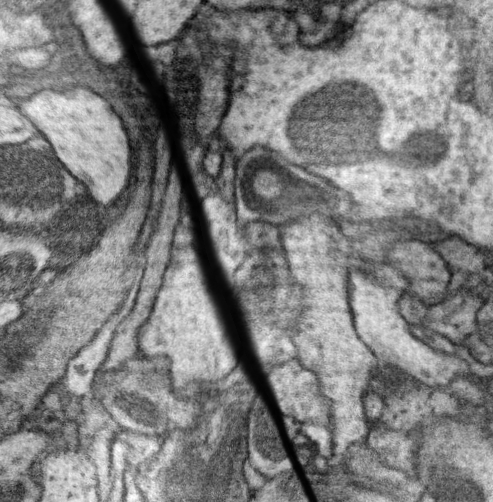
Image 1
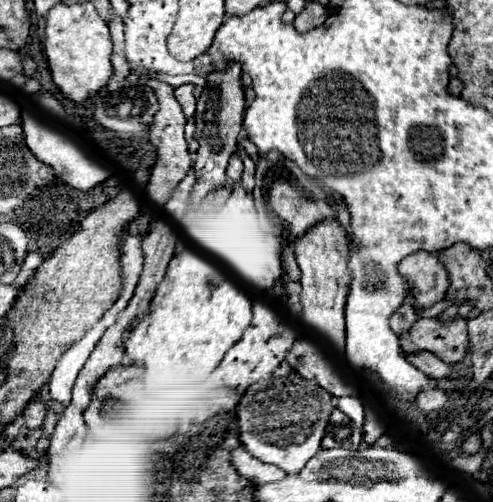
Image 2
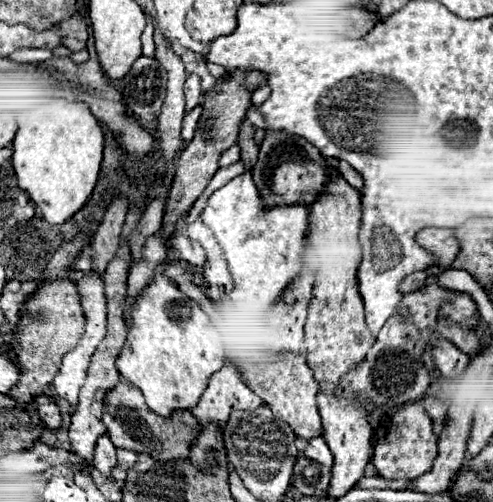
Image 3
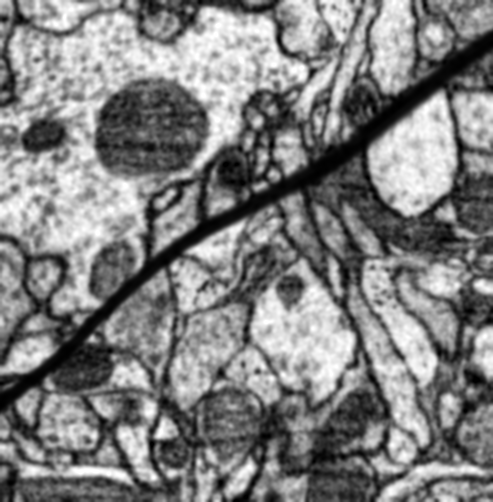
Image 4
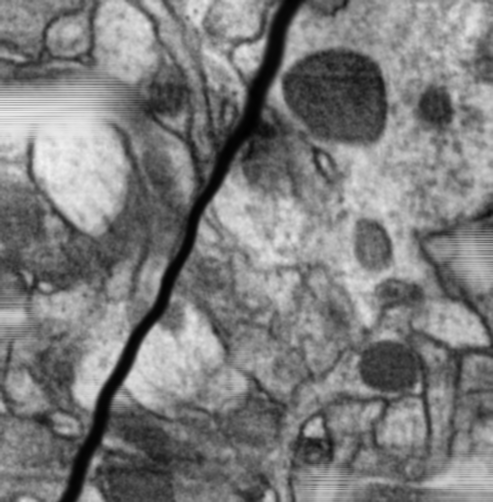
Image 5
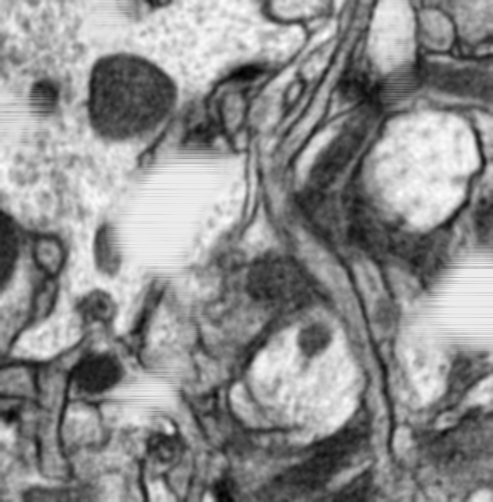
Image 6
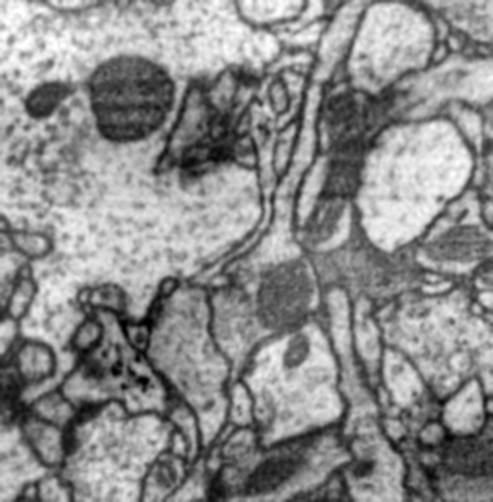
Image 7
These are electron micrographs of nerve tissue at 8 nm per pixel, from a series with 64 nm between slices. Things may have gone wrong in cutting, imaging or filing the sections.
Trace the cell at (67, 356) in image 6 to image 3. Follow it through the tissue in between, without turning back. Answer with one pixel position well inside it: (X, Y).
(448, 358)

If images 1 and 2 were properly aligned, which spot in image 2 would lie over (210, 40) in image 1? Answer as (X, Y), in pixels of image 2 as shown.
(229, 49)

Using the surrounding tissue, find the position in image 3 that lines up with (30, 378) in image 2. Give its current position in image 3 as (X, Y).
(34, 382)

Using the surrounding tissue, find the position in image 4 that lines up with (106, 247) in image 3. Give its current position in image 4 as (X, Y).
(356, 225)

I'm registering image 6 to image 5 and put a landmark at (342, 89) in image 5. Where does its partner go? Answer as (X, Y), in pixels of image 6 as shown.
(124, 92)

